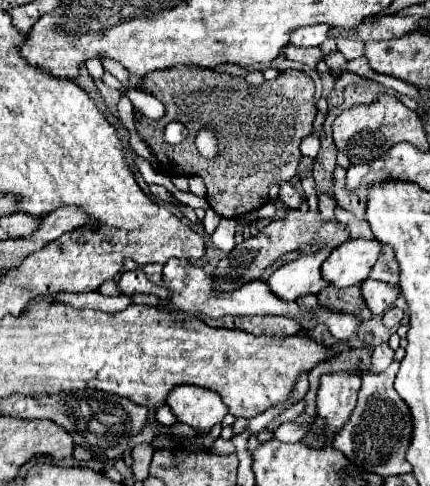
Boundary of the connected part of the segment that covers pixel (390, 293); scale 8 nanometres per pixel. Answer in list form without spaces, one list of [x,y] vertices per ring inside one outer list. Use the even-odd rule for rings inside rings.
[[[366,279],[362,283],[362,297],[364,297],[368,309],[372,311],[372,315],[380,315],[388,307],[394,305],[394,301],[398,297],[398,289],[388,283],[382,283],[382,281]]]

